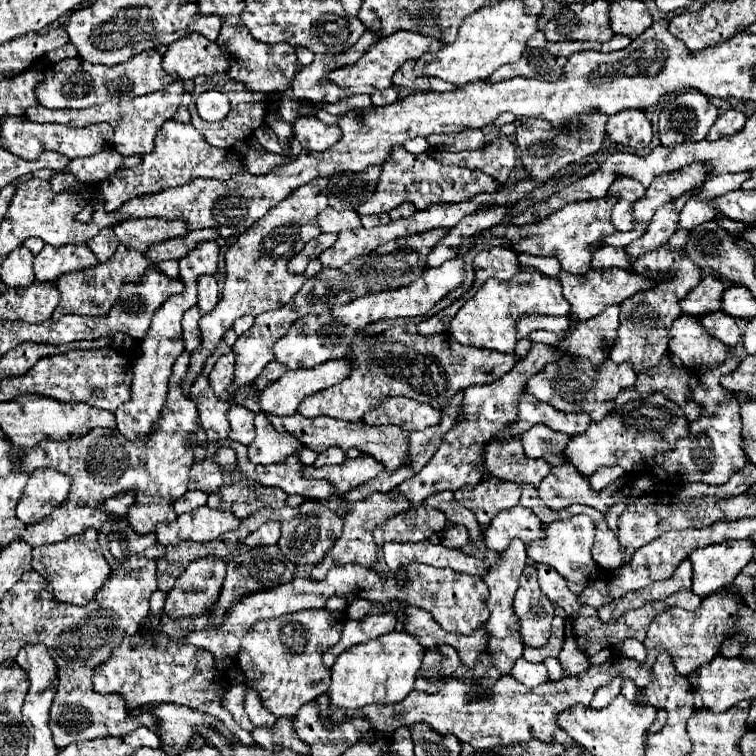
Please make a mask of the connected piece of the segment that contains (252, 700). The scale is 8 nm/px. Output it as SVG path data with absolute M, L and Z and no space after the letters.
M248 688L248 694L246 694L246 712L248 712L250 720L252 720L256 726L274 726L274 722L276 722L276 716L270 714L270 712L262 706L258 694L256 694L252 688Z

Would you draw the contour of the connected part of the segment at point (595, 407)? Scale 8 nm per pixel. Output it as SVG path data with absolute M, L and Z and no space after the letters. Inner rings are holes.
M564 356L558 362L544 366L542 372L532 376L526 384L526 392L538 398L540 402L552 404L562 412L588 412L592 420L602 420L604 414L614 410L614 400L620 390L632 388L636 384L636 372L630 362L614 364L612 360L604 362L604 366L592 366L586 358Z

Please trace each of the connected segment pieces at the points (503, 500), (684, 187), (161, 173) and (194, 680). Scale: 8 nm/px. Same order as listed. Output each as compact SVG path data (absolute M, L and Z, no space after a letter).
M486 474L486 480L482 480L478 486L484 490L470 490L468 500L462 500L462 504L474 512L482 526L488 526L498 512L520 502L522 486L498 480L492 474Z
M692 164L688 168L680 168L672 174L660 176L656 178L646 194L634 202L632 206L632 216L636 220L636 226L630 232L614 232L608 238L604 238L604 246L618 246L624 248L628 246L632 240L640 238L644 234L644 230L648 230L648 222L652 220L654 212L664 204L664 202L672 202L682 194L688 194L696 188L700 188L704 184L704 176L708 172L708 166L702 164Z
M168 120L164 122L164 126L156 136L156 148L152 154L138 154L124 158L122 168L100 184L106 200L104 208L108 212L116 212L126 200L156 194L172 186L182 186L196 178L226 180L232 178L232 174L238 174L240 170L244 170L244 164L238 166L238 154L234 150L230 150L230 162L228 162L228 150L208 146L208 142L204 142L202 134L192 124Z
M144 632L124 638L124 642L116 650L112 650L110 658L94 670L92 684L98 694L120 694L130 710L140 708L142 704L162 702L204 710L216 716L228 730L234 732L236 738L244 742L244 745L254 743L251 733L236 726L236 722L232 722L230 712L220 704L220 696L224 694L226 684L230 682L214 668L212 652L196 650L196 646L180 642L170 642L168 648L160 648L150 640L140 642L140 636L144 636Z

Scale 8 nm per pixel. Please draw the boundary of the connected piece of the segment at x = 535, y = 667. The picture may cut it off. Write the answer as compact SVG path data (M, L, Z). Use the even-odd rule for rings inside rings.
M518 658L510 676L514 676L520 684L532 688L532 686L538 686L538 684L544 684L544 682L550 682L548 678L548 670L544 664L534 664L534 662L528 662L526 658Z

